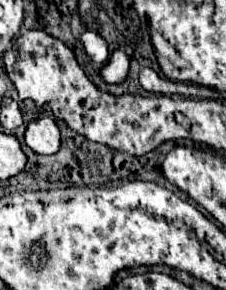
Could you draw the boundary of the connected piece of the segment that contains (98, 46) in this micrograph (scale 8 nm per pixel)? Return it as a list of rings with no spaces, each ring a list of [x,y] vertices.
[[[86,31],[82,35],[82,41],[84,41],[84,49],[90,55],[90,59],[102,65],[106,61],[106,41],[96,31]]]

